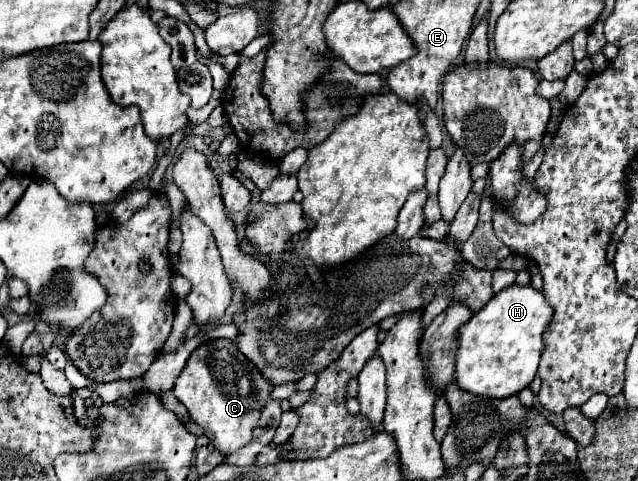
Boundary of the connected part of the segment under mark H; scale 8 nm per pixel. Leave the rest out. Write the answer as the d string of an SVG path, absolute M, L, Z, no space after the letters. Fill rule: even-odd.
M510 285L476 311L456 331L456 383L462 391L484 395L492 399L516 395L528 387L536 375L540 353L544 349L542 331L552 319L552 307L548 307L542 291L526 285Z

